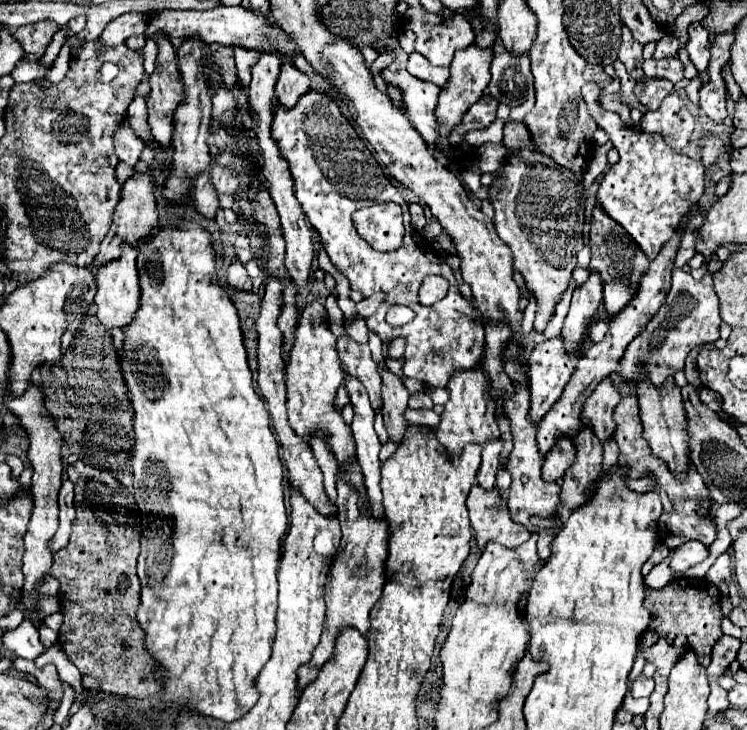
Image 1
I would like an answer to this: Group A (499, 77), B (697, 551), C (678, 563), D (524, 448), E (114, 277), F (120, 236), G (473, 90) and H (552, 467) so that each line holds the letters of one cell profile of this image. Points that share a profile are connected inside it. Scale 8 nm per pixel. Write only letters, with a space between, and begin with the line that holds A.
A
B C
D
E
F
G
H

